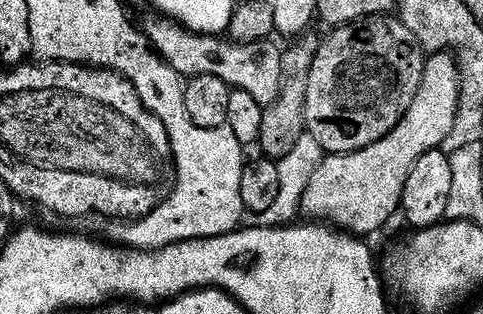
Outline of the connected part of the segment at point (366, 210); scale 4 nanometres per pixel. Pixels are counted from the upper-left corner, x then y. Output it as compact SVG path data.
M449 52L429 54L420 91L416 91L404 119L384 139L360 151L323 156L304 191L301 216L314 223L329 223L359 239L370 239L373 233L380 232L401 210L404 183L408 183L412 167L428 151L441 149L444 139L448 139L460 107L461 82L458 62Z

